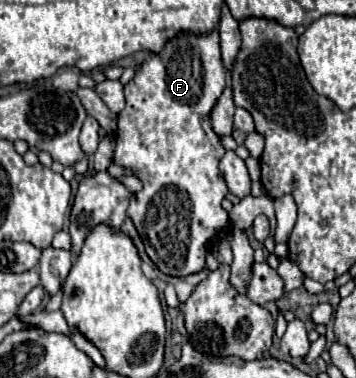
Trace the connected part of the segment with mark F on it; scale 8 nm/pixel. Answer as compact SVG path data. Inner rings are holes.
M213 29L203 35L181 31L179 35L171 37L161 53L151 53L151 57L143 61L133 79L125 85L127 105L117 117L113 163L131 169L133 175L143 183L143 191L133 193L127 215L141 235L147 255L167 275L183 277L205 269L209 241L229 227L229 215L221 207L227 185L219 173L219 159L223 157L225 149L209 123L211 107L225 89L225 81L227 71L219 51L219 31Z

